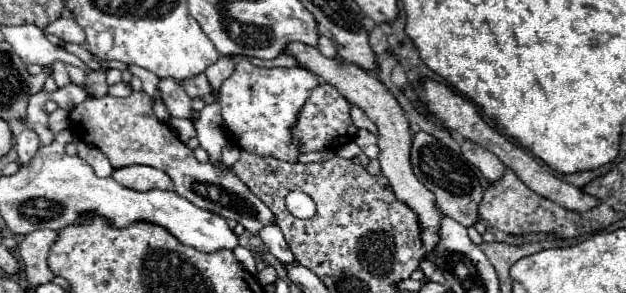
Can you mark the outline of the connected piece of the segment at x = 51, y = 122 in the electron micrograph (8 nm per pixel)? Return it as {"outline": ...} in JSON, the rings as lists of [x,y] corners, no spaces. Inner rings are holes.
{"outline":[[[56,108],[56,110],[50,114],[50,118],[48,118],[48,128],[50,128],[54,134],[58,134],[60,130],[66,130],[68,126],[70,126],[70,122],[68,122],[68,110]]]}

